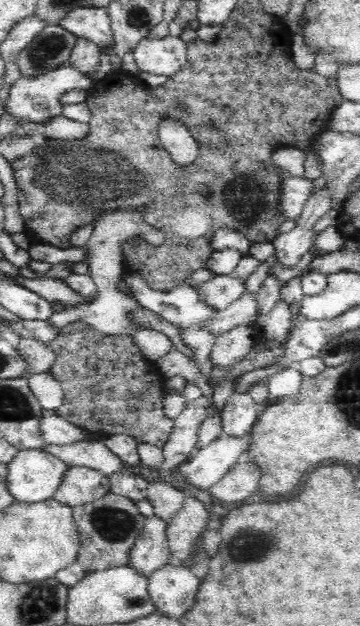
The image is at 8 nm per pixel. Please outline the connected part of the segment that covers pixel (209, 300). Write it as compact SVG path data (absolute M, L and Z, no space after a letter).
M216 276L198 284L196 293L200 302L213 310L223 310L244 293L244 280L230 276Z

